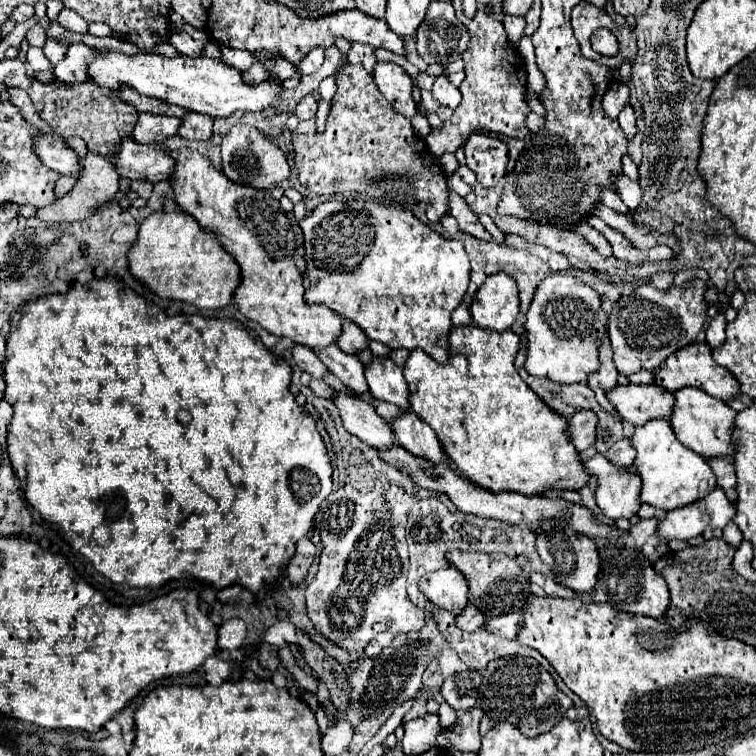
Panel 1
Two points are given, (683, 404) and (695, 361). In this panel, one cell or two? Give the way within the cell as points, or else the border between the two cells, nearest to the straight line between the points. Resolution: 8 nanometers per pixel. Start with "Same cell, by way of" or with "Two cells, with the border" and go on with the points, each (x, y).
Two cells, with the border (672, 393), (678, 389), (690, 386), (704, 390), (708, 395), (716, 399), (725, 400)

